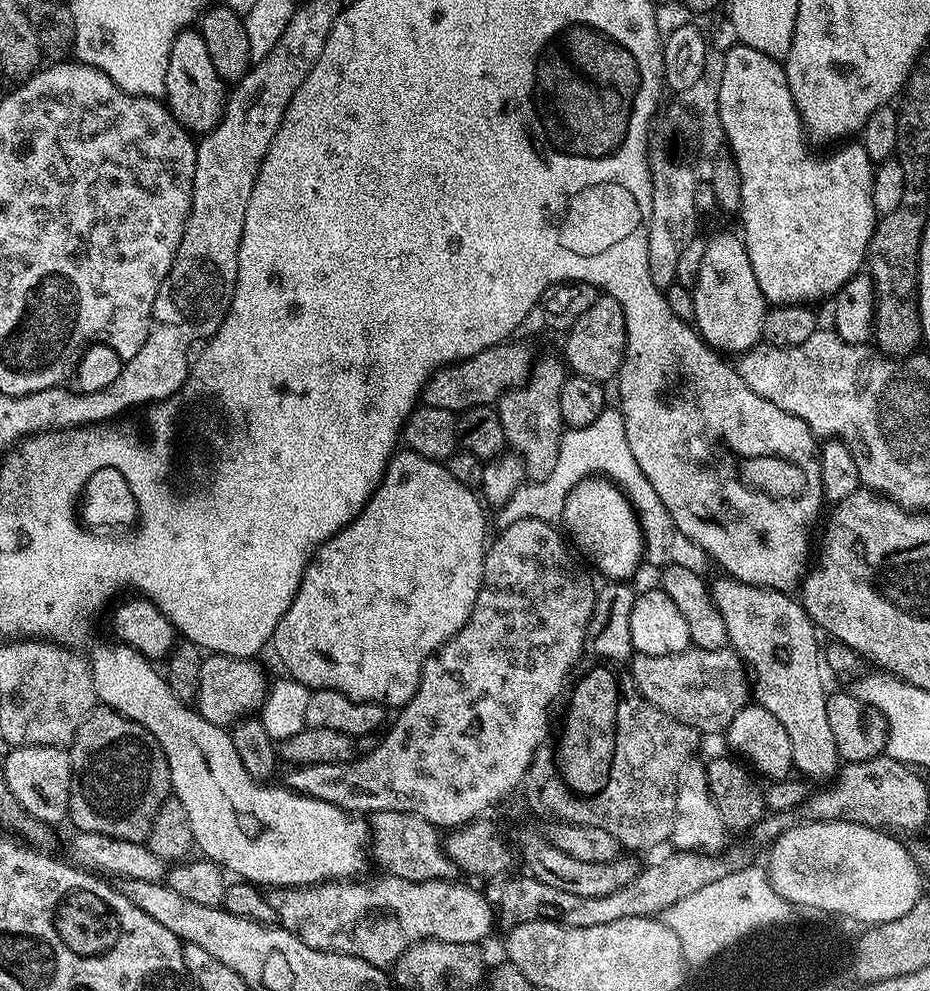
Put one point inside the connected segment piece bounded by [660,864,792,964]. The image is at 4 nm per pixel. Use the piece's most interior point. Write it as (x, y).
(743, 902)

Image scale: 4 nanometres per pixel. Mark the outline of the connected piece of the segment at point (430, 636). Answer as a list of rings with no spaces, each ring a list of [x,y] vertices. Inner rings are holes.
[[[400,450],[388,461],[384,477],[381,478],[375,494],[364,505],[359,516],[354,522],[346,525],[336,536],[331,536],[316,555],[312,557],[311,564],[304,572],[302,582],[298,586],[298,594],[294,602],[286,610],[286,614],[278,622],[274,630],[270,644],[276,647],[276,656],[284,663],[284,668],[289,677],[302,682],[309,690],[329,688],[346,694],[351,700],[362,702],[374,702],[382,704],[392,710],[399,710],[414,698],[418,690],[420,675],[424,669],[428,656],[439,653],[445,642],[470,618],[470,610],[474,610],[474,602],[478,598],[478,590],[482,586],[484,577],[484,554],[486,545],[489,543],[488,524],[484,521],[485,505],[481,497],[473,489],[462,486],[454,474],[441,461],[422,458],[422,454]]]

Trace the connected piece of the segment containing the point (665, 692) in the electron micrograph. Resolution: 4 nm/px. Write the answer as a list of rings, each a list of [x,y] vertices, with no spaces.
[[[689,646],[678,654],[636,654],[630,661],[630,675],[646,702],[701,734],[723,733],[730,722],[734,722],[734,714],[738,714],[750,700],[749,673],[740,655],[731,647],[702,650]]]

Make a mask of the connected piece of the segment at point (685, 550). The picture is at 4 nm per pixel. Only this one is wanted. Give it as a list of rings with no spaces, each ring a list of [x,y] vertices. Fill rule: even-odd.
[[[605,406],[602,414],[590,422],[590,426],[569,428],[561,435],[558,463],[546,478],[525,482],[521,488],[514,490],[514,498],[506,502],[499,509],[500,524],[508,525],[518,522],[522,518],[538,518],[549,522],[556,522],[563,517],[564,499],[578,482],[587,480],[590,476],[603,476],[612,481],[624,491],[636,517],[640,519],[640,528],[644,532],[644,555],[647,563],[652,563],[656,570],[663,570],[670,566],[686,566],[686,570],[707,573],[710,558],[678,526],[674,526],[674,518],[662,506],[662,498],[658,498],[650,478],[642,474],[642,466],[634,459],[630,450],[630,442],[626,442],[626,422],[624,416],[616,406]]]

